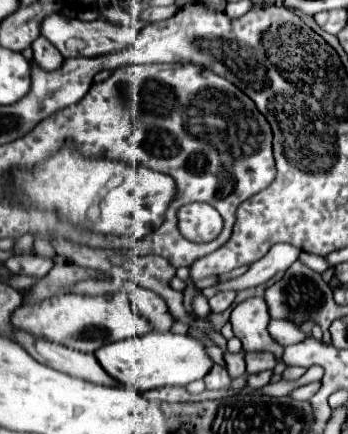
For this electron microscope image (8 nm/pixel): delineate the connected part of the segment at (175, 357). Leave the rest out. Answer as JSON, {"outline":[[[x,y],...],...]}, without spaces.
{"outline":[[[153,331],[149,335],[115,341],[111,345],[105,345],[103,349],[97,349],[95,357],[117,383],[121,383],[123,387],[133,385],[139,393],[167,385],[185,387],[193,381],[203,379],[215,365],[215,361],[207,355],[203,339],[191,335],[175,335],[171,331],[167,333]]]}

